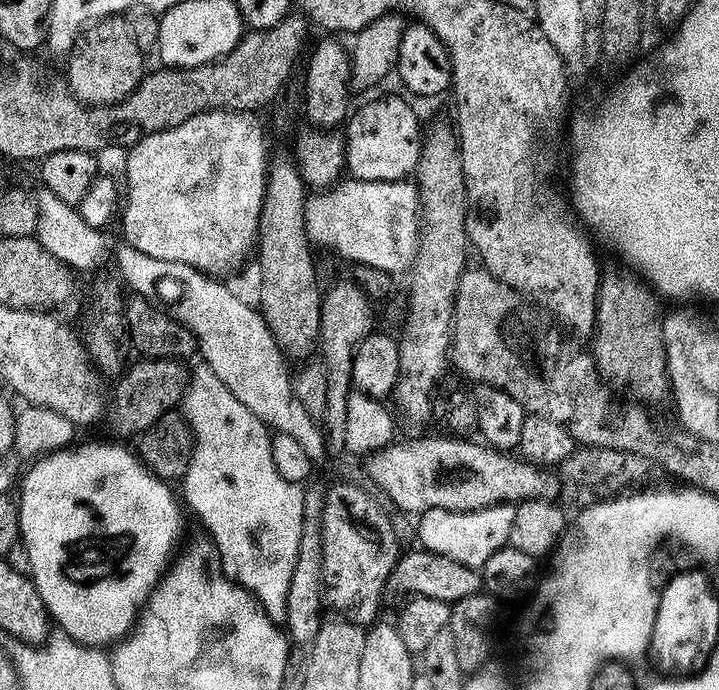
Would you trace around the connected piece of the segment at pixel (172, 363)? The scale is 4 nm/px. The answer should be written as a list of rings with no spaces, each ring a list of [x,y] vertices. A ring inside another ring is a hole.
[[[137,360],[132,369],[127,369],[128,374],[117,386],[116,402],[110,406],[113,430],[120,436],[133,438],[139,437],[150,426],[154,426],[154,422],[162,418],[162,414],[173,411],[183,401],[190,379],[189,369],[184,369],[185,365],[180,360]]]

